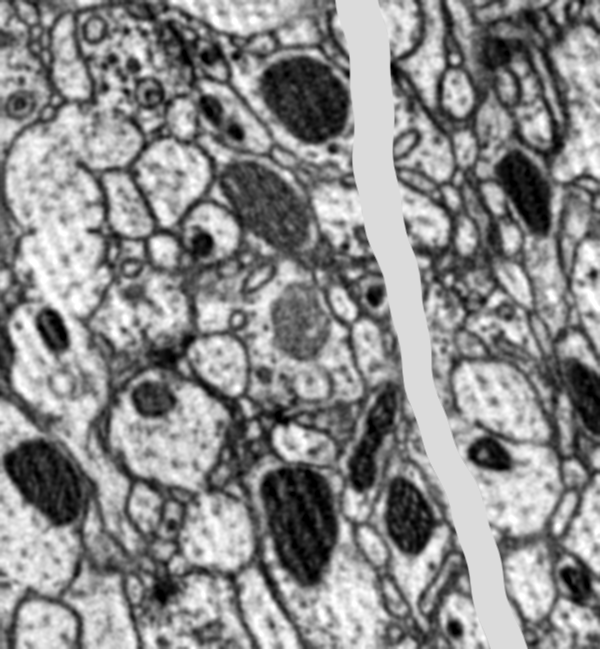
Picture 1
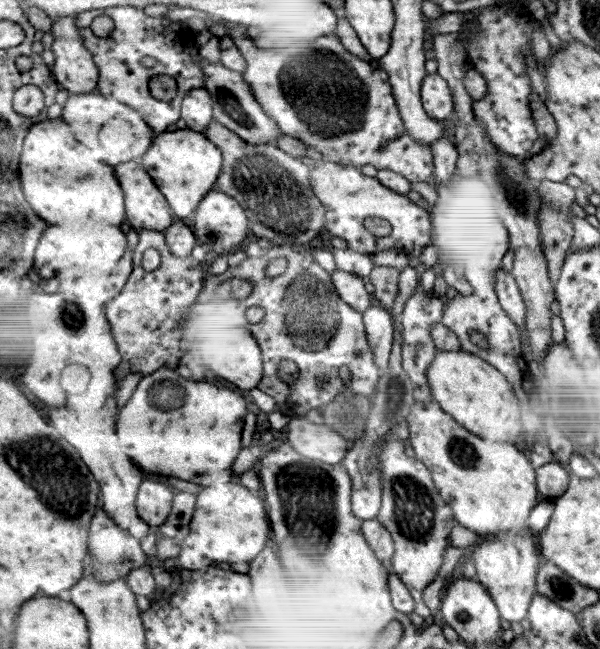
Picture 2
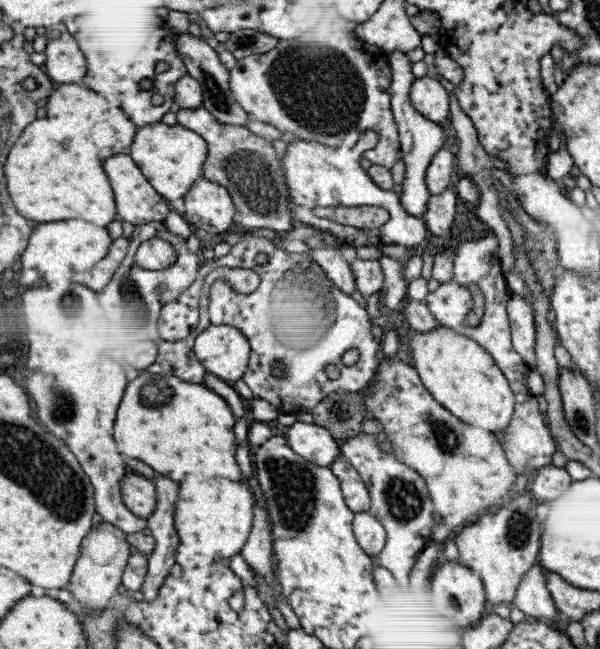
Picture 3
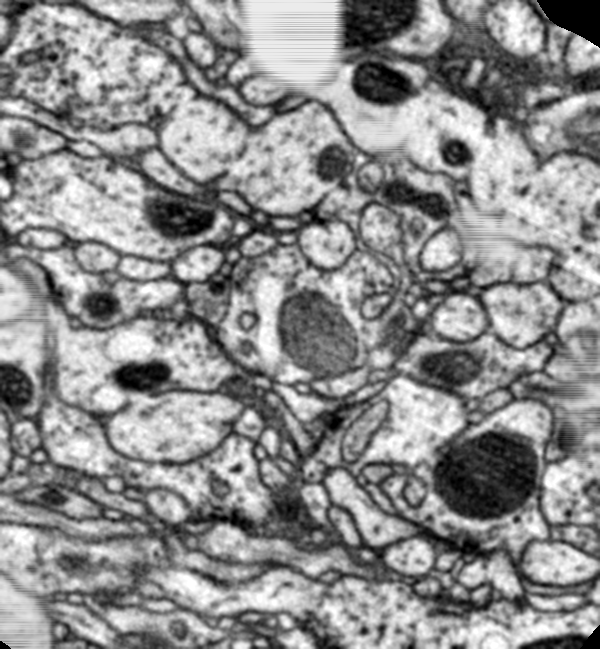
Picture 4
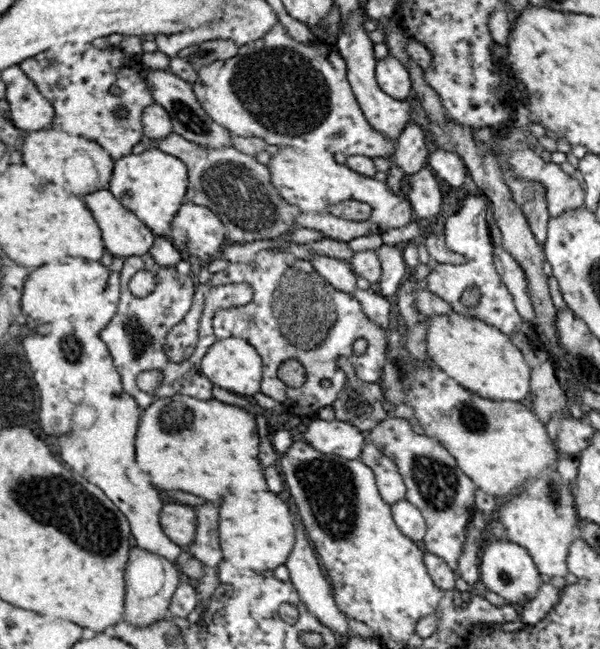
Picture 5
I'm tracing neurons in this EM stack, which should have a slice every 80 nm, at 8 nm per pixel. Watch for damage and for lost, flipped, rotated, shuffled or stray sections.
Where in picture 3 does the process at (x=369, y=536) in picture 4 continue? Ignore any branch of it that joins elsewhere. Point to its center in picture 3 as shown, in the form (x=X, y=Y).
(x=419, y=139)

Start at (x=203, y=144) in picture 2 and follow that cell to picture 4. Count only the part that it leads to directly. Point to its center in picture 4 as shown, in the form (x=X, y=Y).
(x=519, y=317)

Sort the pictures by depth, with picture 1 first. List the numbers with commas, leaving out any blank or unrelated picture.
1, 2, 5, 3, 4

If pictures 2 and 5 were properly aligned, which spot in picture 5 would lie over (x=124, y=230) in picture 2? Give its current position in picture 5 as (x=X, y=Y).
(x=110, y=261)

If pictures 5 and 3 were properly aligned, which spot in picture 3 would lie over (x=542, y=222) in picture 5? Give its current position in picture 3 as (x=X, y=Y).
(x=556, y=265)

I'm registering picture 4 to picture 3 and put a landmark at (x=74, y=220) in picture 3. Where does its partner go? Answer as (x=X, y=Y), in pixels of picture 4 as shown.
(x=516, y=201)

